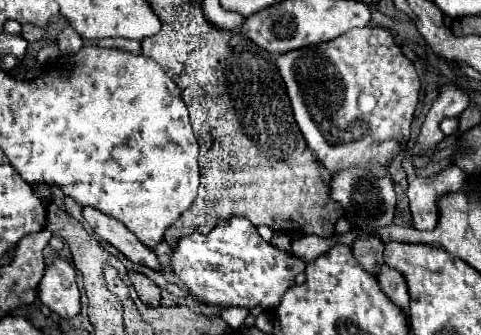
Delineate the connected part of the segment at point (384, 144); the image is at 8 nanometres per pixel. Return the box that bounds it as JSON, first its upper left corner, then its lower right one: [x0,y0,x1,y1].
[278,28,420,174]

